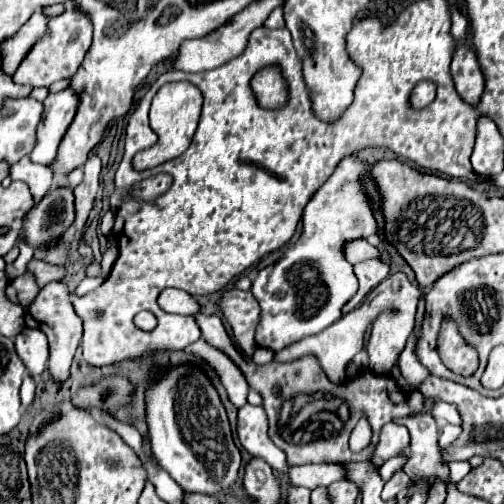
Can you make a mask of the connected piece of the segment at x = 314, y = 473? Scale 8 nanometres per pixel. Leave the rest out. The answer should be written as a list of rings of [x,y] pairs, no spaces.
[[[306,464],[290,468],[290,480],[294,486],[310,486],[322,484],[328,486],[336,480],[346,478],[346,468],[338,468],[338,464]]]

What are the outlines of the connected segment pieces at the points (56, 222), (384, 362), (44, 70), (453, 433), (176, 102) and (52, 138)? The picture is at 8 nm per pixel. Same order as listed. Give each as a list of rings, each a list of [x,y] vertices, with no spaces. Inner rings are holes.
[[[62,186],[44,196],[26,216],[22,234],[32,246],[54,244],[72,226],[74,196],[72,190]]]
[[[403,272],[390,275],[382,281],[382,284],[378,284],[374,288],[374,292],[370,292],[364,298],[364,302],[358,308],[354,308],[352,312],[342,316],[336,324],[332,324],[330,328],[326,328],[319,334],[304,338],[300,342],[276,352],[274,361],[280,363],[292,362],[300,358],[300,356],[316,354],[316,358],[320,360],[320,366],[324,368],[326,376],[334,384],[342,384],[346,380],[346,372],[344,372],[346,364],[360,350],[366,350],[368,358],[370,358],[370,370],[390,374],[396,358],[404,350],[406,340],[408,340],[408,336],[410,336],[410,332],[412,332],[415,325],[417,302],[419,302],[421,291],[414,286],[417,285],[411,283]],[[388,296],[390,296],[390,301],[397,304],[397,306],[388,304]]]
[[[68,8],[64,14],[50,18],[48,28],[50,28],[50,34],[44,36],[44,40],[40,40],[40,44],[36,44],[32,52],[28,52],[28,56],[22,60],[22,64],[14,72],[14,78],[18,80],[18,84],[32,84],[34,88],[50,86],[56,80],[72,78],[78,66],[82,64],[92,44],[92,22],[88,14],[78,8]]]
[[[446,424],[440,432],[440,438],[438,438],[438,446],[440,448],[450,448],[454,444],[454,440],[460,436],[462,428],[460,426],[452,426],[452,424]]]
[[[192,82],[164,84],[154,96],[152,108],[150,108],[150,126],[158,134],[158,144],[134,156],[136,170],[146,170],[146,168],[152,168],[156,164],[162,164],[180,156],[192,142],[192,136],[200,120],[200,110],[202,110],[202,92]]]
[[[72,88],[48,94],[44,100],[44,120],[38,128],[38,144],[30,154],[32,162],[48,166],[54,160],[58,144],[76,116],[78,102],[80,98]]]

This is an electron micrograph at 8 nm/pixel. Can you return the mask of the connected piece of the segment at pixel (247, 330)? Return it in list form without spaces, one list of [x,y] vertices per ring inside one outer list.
[[[232,288],[232,290],[224,292],[220,306],[224,310],[226,320],[230,322],[232,330],[234,330],[236,342],[248,356],[252,356],[252,352],[256,350],[254,332],[260,322],[258,300],[252,296],[252,292],[242,292],[238,288]]]

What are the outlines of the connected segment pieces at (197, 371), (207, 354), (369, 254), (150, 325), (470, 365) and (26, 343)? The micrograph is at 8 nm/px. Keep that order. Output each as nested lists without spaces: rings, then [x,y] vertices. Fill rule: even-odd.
[[[150,366],[146,424],[158,464],[182,486],[182,490],[224,494],[230,484],[234,484],[240,470],[240,450],[232,440],[228,416],[218,390],[202,366]]]
[[[198,340],[196,344],[190,344],[186,348],[186,352],[198,354],[200,358],[204,358],[218,372],[218,376],[220,376],[220,380],[222,380],[222,384],[224,384],[224,388],[228,392],[228,398],[232,400],[232,404],[236,408],[246,404],[246,396],[248,396],[250,386],[248,386],[246,378],[244,378],[244,374],[240,372],[240,368],[224,352],[212,348],[204,340]]]
[[[354,240],[352,244],[346,246],[346,260],[352,265],[369,258],[382,258],[380,250],[366,240]]]
[[[142,312],[138,314],[138,323],[134,324],[144,331],[151,331],[157,325],[157,319],[151,312],[150,314]]]
[[[444,326],[444,332],[438,337],[438,351],[443,364],[450,370],[456,370],[458,374],[470,374],[476,370],[476,350],[462,340],[456,326]]]
[[[24,328],[16,336],[16,352],[26,364],[30,376],[38,378],[48,362],[48,340],[40,328]]]

